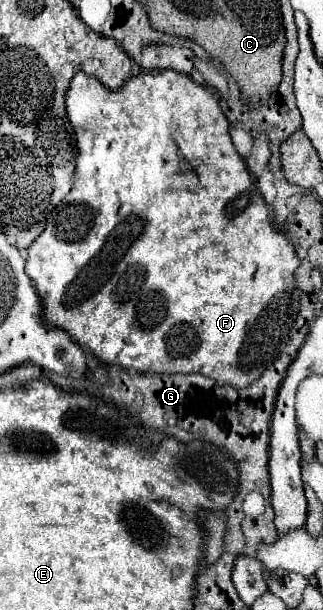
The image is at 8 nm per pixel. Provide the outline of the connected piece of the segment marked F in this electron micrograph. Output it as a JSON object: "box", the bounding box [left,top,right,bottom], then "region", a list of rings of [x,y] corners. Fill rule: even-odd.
{"box":[27,69,301,387],"region":[[[163,69],[159,73],[139,73],[131,77],[121,89],[111,91],[99,79],[85,75],[79,71],[71,87],[67,91],[67,115],[77,133],[77,181],[73,183],[71,193],[57,205],[57,213],[49,217],[47,229],[29,247],[27,259],[27,275],[33,279],[33,285],[43,301],[43,319],[51,327],[59,327],[81,345],[91,349],[107,365],[119,365],[125,369],[135,369],[137,373],[199,373],[215,379],[219,385],[231,387],[245,387],[245,381],[257,381],[263,371],[279,357],[281,349],[285,349],[291,341],[291,329],[297,321],[299,313],[299,289],[295,283],[295,271],[301,265],[293,241],[287,239],[283,231],[279,231],[273,223],[273,209],[265,203],[257,179],[249,171],[247,163],[241,159],[237,149],[231,143],[229,135],[229,121],[221,111],[221,95],[209,87],[193,81],[189,75],[177,73],[173,69]],[[185,129],[193,131],[189,137],[205,139],[201,145],[195,145],[195,161],[184,161],[195,173],[181,173],[179,171],[179,153],[175,153],[177,131]]]}

